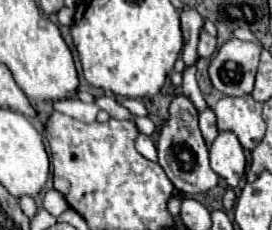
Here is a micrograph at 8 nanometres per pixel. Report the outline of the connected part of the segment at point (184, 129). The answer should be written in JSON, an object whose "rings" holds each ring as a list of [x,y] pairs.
{"rings":[[[177,96],[171,102],[169,120],[159,130],[155,146],[157,146],[157,154],[159,154],[159,166],[165,170],[167,178],[173,182],[173,186],[179,188],[187,196],[193,196],[199,192],[209,192],[211,188],[215,188],[221,182],[221,178],[209,166],[209,154],[207,154],[205,144],[197,146],[199,136],[201,136],[201,130],[197,128],[197,110],[195,110],[193,102],[185,96]]]}

